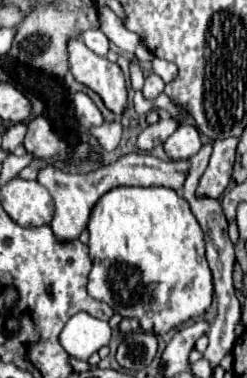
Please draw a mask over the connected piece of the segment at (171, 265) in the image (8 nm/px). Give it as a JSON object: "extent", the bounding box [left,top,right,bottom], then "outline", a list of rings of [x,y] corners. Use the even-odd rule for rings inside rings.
{"extent":[88,187,214,333],"outline":[[[114,187],[104,193],[94,205],[88,221],[88,249],[92,271],[88,275],[88,293],[98,301],[106,301],[122,317],[146,319],[148,333],[168,333],[172,327],[188,319],[200,317],[212,303],[214,285],[206,265],[202,229],[190,211],[186,199],[168,187]]]}

